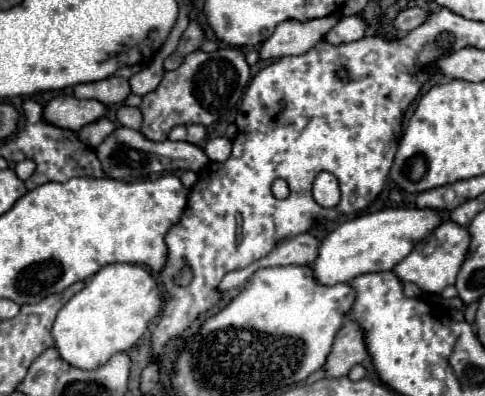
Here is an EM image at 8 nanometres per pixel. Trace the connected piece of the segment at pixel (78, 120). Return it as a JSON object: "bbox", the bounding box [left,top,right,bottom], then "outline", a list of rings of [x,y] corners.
{"bbox":[44,94,106,130],"outline":[[[70,94],[54,96],[44,106],[44,120],[52,126],[66,130],[80,130],[82,126],[102,118],[106,114],[106,106],[98,100],[80,100]]]}

